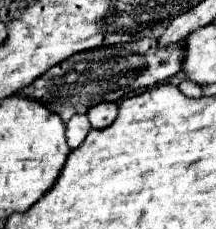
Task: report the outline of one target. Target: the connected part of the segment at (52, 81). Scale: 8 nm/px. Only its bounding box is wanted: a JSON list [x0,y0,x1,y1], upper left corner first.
[19,39,183,121]

